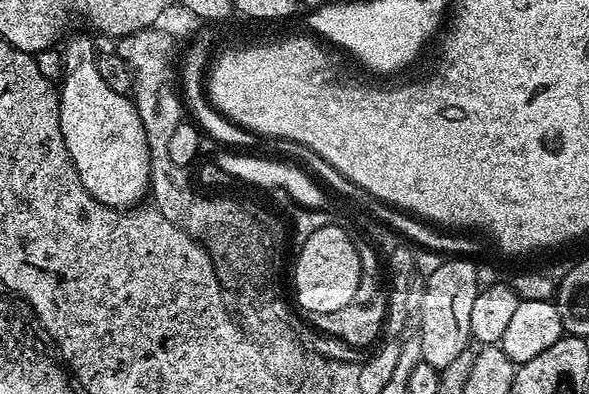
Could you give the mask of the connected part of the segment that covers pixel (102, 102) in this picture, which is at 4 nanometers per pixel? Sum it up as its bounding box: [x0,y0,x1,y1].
[58,40,150,208]

